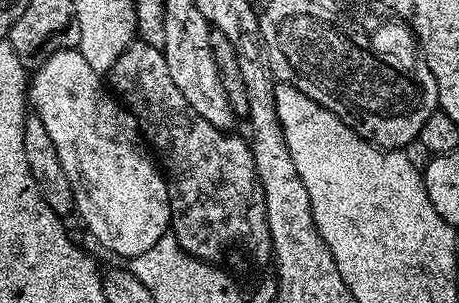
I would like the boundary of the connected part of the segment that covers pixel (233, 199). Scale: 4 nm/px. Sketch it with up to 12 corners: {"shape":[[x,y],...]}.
{"shape":[[135,40],[110,89],[142,127],[169,230],[215,264],[273,255],[250,145],[189,108]]}

